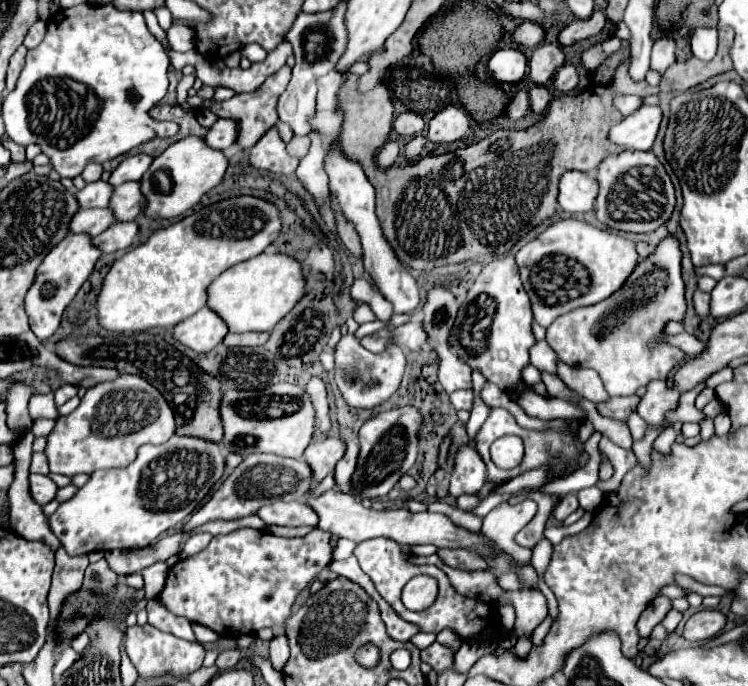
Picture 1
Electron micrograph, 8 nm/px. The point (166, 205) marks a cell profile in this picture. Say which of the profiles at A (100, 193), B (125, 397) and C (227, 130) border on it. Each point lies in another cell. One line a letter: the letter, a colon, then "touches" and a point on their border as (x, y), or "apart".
A: apart
B: apart
C: touches (210, 147)

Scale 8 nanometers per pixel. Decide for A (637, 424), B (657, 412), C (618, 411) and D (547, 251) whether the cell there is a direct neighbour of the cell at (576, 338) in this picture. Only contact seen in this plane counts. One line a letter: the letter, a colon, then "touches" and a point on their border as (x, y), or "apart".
A: apart
B: touches (654, 379)
C: touches (622, 396)
D: touches (599, 301)

